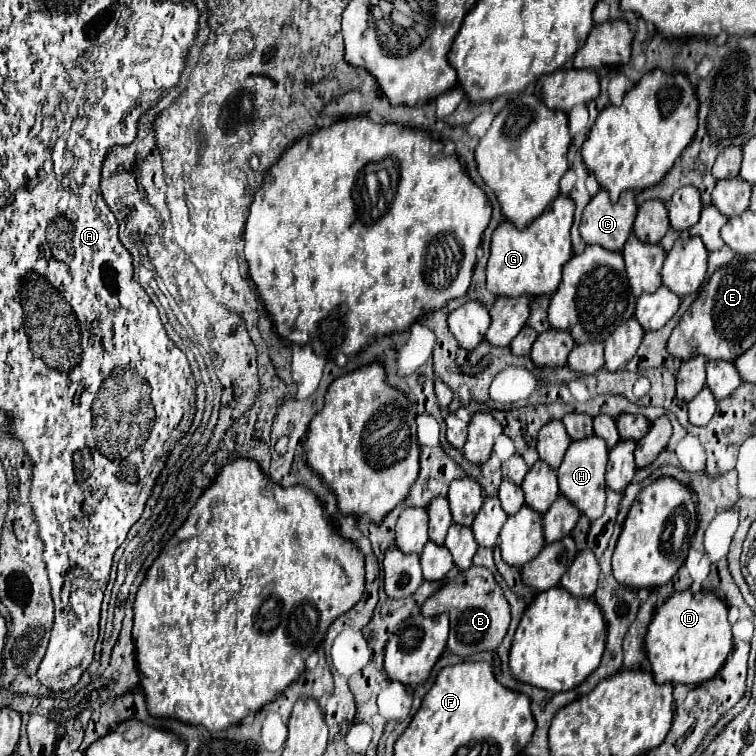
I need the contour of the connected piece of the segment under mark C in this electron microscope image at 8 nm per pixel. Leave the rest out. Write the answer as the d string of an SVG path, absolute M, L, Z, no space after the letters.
M601 189L587 209L579 225L581 237L587 245L601 245L609 251L621 251L631 235L637 215L637 203L633 191L623 191L617 203L609 201L609 193Z

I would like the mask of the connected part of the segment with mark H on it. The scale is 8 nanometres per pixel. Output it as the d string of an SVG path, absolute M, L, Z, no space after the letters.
M587 437L581 441L573 441L565 453L565 459L561 467L557 469L559 479L559 491L563 497L567 497L585 517L597 519L603 515L605 509L605 465L607 465L609 449L603 439L599 437Z

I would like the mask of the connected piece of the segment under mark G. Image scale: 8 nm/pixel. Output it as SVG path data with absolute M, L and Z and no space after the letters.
M559 195L531 225L525 229L513 227L503 221L495 229L491 239L491 255L487 263L487 289L497 297L519 297L519 295L553 295L561 283L561 271L571 257L571 225L573 209L569 197Z

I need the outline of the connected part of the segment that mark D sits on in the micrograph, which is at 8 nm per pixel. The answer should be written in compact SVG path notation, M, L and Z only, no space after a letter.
M679 591L657 611L645 637L647 657L657 683L699 685L717 675L733 649L727 605L711 591Z

